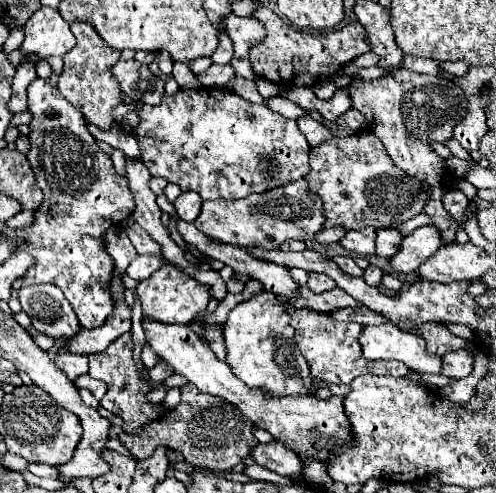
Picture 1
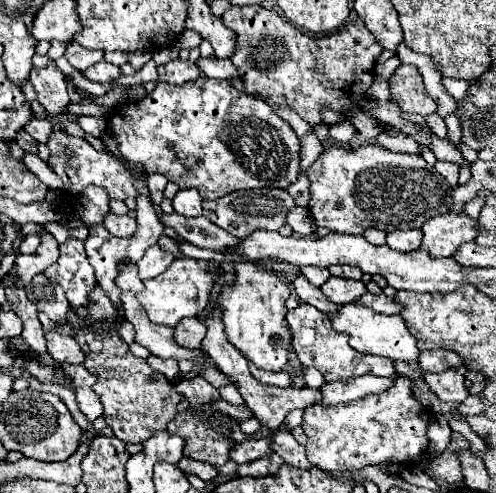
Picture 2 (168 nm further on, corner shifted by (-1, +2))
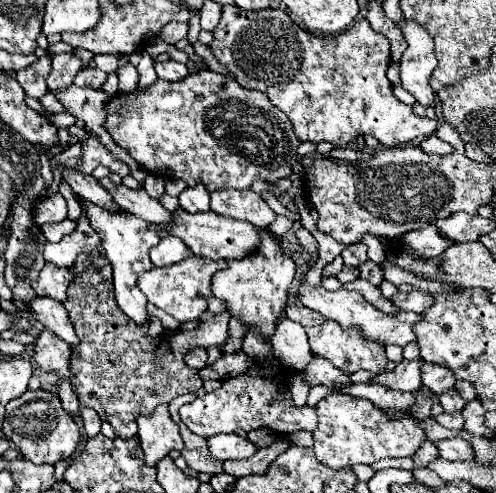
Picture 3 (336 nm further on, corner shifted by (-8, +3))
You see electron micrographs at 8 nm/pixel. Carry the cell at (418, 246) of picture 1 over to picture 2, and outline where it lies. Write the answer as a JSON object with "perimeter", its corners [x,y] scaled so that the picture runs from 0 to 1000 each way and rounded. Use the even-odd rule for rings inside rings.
{"perimeter":[[[881,436],[857,448],[849,501],[865,509],[869,521],[909,521],[925,497],[958,485],[966,456],[958,444],[929,436]]]}

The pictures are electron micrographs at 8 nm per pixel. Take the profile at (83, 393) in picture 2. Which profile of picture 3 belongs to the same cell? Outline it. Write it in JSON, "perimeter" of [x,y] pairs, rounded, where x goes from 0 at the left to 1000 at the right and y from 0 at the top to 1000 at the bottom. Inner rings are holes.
{"perimeter":[[[165,828],[165,856],[169,856],[169,872],[173,872],[173,880],[177,884],[194,884],[194,880],[202,880],[202,860],[206,860],[206,852],[202,852],[202,844],[185,832],[185,828]]]}

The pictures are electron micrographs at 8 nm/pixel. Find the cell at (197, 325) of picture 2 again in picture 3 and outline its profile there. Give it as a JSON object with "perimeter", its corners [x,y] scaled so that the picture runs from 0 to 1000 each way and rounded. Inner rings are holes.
{"perimeter":[[[391,706],[391,710],[383,710],[375,718],[375,738],[387,742],[387,746],[395,746],[395,751],[403,751],[403,746],[415,742],[415,726],[419,726],[415,706]]]}

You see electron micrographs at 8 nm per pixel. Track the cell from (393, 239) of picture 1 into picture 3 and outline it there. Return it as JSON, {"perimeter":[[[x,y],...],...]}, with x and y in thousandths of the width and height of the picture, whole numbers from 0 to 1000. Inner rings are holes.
{"perimeter":[[[867,454],[863,462],[831,467],[831,471],[815,475],[819,499],[827,499],[831,507],[839,507],[843,515],[851,515],[859,523],[887,519],[903,503],[903,495],[911,495],[911,487],[891,487],[891,483],[895,479],[887,479],[887,471],[879,471],[879,454]]]}

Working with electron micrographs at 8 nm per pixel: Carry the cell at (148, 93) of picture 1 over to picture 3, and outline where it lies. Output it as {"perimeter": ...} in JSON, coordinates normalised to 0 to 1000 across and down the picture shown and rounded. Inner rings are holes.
{"perimeter":[[[165,138],[157,150],[153,150],[153,158],[149,158],[149,170],[153,174],[169,174],[169,178],[190,178],[190,183],[198,183],[198,178],[206,178],[206,170],[214,166],[214,150],[206,146],[206,142],[198,142],[198,138]]]}

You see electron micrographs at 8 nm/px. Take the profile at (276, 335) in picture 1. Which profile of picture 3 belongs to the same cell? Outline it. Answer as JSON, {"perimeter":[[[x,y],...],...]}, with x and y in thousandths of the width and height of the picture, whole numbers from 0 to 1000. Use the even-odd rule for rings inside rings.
{"perimeter":[[[540,462],[524,467],[524,499],[512,511],[516,515],[488,527],[460,527],[460,544],[427,560],[427,592],[460,617],[460,633],[468,641],[480,641],[500,665],[516,665],[528,682],[548,686],[556,649],[581,613],[581,584],[593,568],[597,535],[573,515],[565,483]]]}

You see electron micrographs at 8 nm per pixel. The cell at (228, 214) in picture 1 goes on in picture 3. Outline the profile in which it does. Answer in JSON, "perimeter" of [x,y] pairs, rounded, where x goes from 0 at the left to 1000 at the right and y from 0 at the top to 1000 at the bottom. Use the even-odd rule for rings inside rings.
{"perimeter":[[[435,385],[423,394],[423,426],[444,438],[504,450],[520,462],[540,458],[556,442],[528,398],[508,385]]]}

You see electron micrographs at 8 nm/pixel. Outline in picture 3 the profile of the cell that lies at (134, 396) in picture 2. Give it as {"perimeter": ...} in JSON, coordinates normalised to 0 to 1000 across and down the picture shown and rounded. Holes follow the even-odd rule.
{"perimeter":[[[190,511],[177,552],[165,552],[141,572],[137,604],[129,609],[153,682],[161,686],[161,698],[145,702],[141,771],[153,787],[161,824],[194,832],[206,856],[222,856],[230,864],[234,884],[262,888],[278,876],[278,844],[298,844],[319,819],[339,819],[355,803],[407,787],[399,751],[379,746],[371,722],[395,702],[419,706],[435,694],[452,698],[460,686],[464,637],[452,633],[431,641],[415,633],[399,669],[331,669],[319,682],[302,682],[300,653],[266,657],[266,649],[258,649],[258,641],[238,625],[226,588],[226,540],[214,519]]]}

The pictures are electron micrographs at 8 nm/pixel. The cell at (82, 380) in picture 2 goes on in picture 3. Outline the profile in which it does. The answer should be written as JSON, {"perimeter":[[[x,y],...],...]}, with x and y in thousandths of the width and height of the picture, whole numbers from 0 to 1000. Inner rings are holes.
{"perimeter":[[[93,665],[81,673],[77,690],[69,694],[69,730],[89,755],[105,755],[113,763],[137,767],[145,763],[137,730],[141,730],[141,702],[125,690],[113,690]]]}

